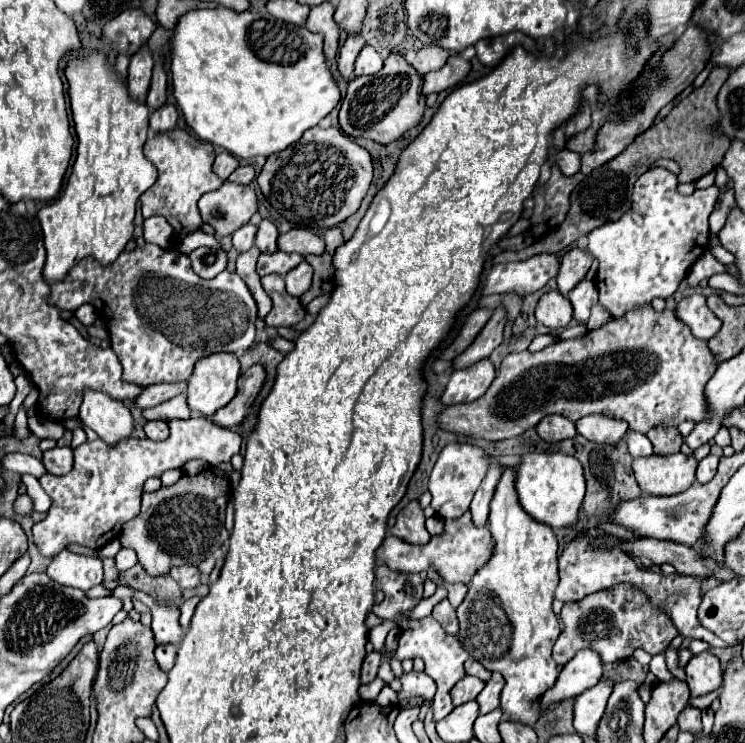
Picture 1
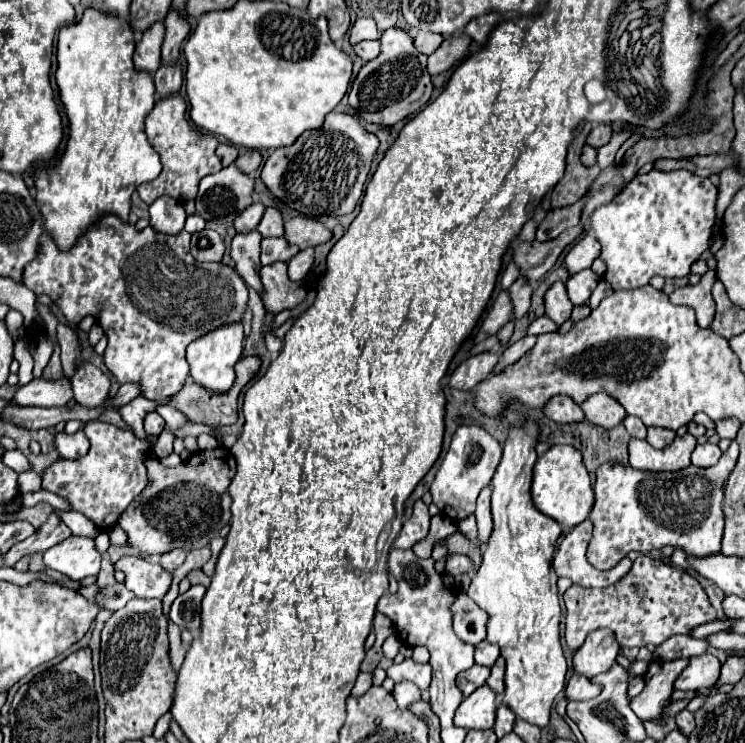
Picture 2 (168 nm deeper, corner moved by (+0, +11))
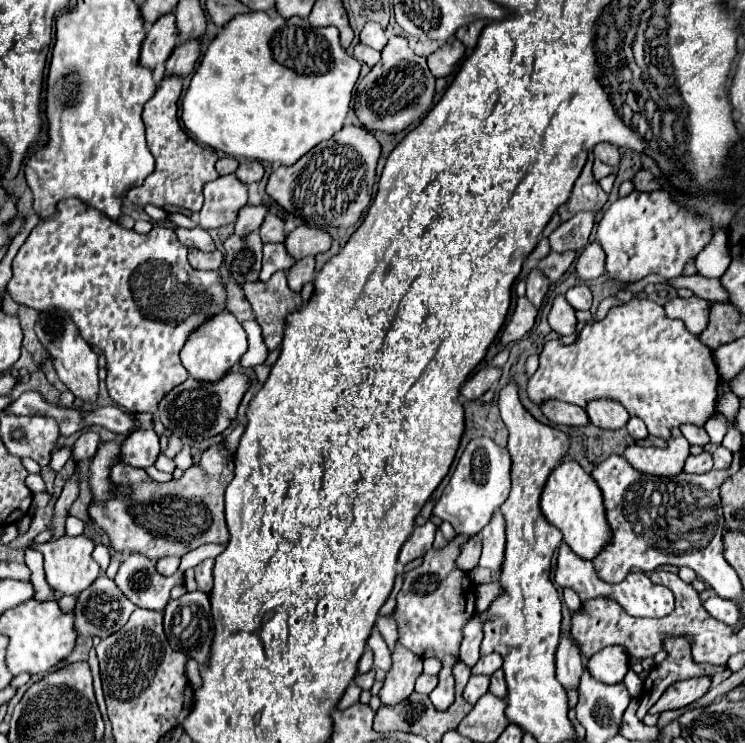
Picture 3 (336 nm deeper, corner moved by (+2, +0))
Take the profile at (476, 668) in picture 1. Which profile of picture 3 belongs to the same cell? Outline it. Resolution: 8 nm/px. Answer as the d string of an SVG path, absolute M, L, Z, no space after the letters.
M488 654L488 656L482 656L478 660L478 664L472 668L472 674L494 674L496 670L502 668L502 656L498 654Z

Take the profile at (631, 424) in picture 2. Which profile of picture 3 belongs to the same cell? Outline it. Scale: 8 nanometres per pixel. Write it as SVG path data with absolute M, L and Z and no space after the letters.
M632 416L632 418L628 420L626 428L628 428L628 432L632 434L632 438L634 438L634 440L642 440L642 438L646 438L646 436L648 436L648 430L646 430L644 420L640 420L640 418L636 418L636 416Z

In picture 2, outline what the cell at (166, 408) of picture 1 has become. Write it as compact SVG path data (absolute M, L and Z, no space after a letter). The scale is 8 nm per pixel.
M138 397L138 399L122 405L122 407L120 407L120 413L122 413L124 421L132 427L132 431L134 431L138 437L148 437L146 433L142 433L142 421L144 421L146 413L154 411L154 409L160 407L160 405L168 405L170 401L172 401L172 397L162 399L162 401L150 401L150 399L146 399L146 397Z

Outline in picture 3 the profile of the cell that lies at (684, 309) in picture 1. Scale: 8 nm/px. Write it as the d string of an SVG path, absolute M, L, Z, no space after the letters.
M676 296L664 304L664 310L666 310L668 318L682 320L686 324L686 328L698 336L708 324L710 302L706 302L698 296L692 296L692 298L678 298Z

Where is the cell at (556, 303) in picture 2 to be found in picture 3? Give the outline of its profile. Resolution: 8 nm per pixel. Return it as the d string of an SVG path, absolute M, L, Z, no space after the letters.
M558 296L554 300L554 306L548 314L548 322L552 326L554 332L562 334L562 336L570 336L576 332L576 310L566 302L564 296Z

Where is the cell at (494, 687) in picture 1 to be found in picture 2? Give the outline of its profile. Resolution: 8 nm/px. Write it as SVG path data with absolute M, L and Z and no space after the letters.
M502 657L494 663L494 667L492 667L492 675L488 677L486 685L488 685L496 695L504 693L504 659L502 659Z

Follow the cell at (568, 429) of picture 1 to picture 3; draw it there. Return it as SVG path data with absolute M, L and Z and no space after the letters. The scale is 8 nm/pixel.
M546 400L540 408L554 424L566 424L566 426L588 424L588 414L580 406L574 406L568 402L558 402L558 400Z

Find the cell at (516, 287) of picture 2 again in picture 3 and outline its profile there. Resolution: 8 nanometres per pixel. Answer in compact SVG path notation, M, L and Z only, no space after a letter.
M532 270L528 274L528 278L526 278L526 298L534 306L540 306L544 302L544 296L546 296L548 288L550 288L550 282L540 270Z

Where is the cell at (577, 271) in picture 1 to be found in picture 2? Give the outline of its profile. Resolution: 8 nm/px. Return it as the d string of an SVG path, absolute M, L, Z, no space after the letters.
M592 233L580 237L566 253L564 263L568 267L568 273L574 275L586 267L592 265L592 261L600 255L600 243L596 241L596 237Z

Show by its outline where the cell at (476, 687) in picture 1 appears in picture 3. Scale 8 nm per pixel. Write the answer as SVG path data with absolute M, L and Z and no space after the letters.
M470 676L464 688L464 700L468 700L470 704L476 704L480 696L488 692L488 686L490 686L490 676Z

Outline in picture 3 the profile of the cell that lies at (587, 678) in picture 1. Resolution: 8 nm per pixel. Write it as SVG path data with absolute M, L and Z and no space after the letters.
M606 646L588 660L590 674L604 684L620 684L628 668L628 654L620 646Z

